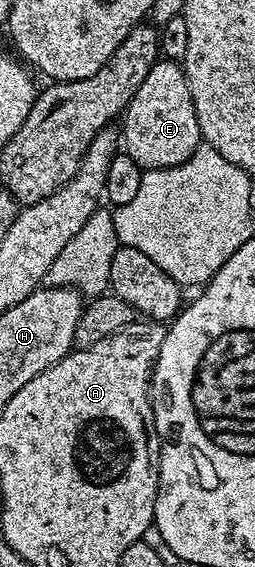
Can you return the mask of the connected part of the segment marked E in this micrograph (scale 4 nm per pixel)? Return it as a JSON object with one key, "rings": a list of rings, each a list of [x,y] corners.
{"rings":[[[160,60],[151,68],[148,76],[144,76],[144,84],[136,88],[136,96],[132,96],[126,105],[121,122],[120,142],[124,153],[132,156],[143,171],[184,164],[184,160],[188,160],[192,152],[203,145],[196,108],[192,104],[192,92],[188,92],[186,71],[176,62]]]}

